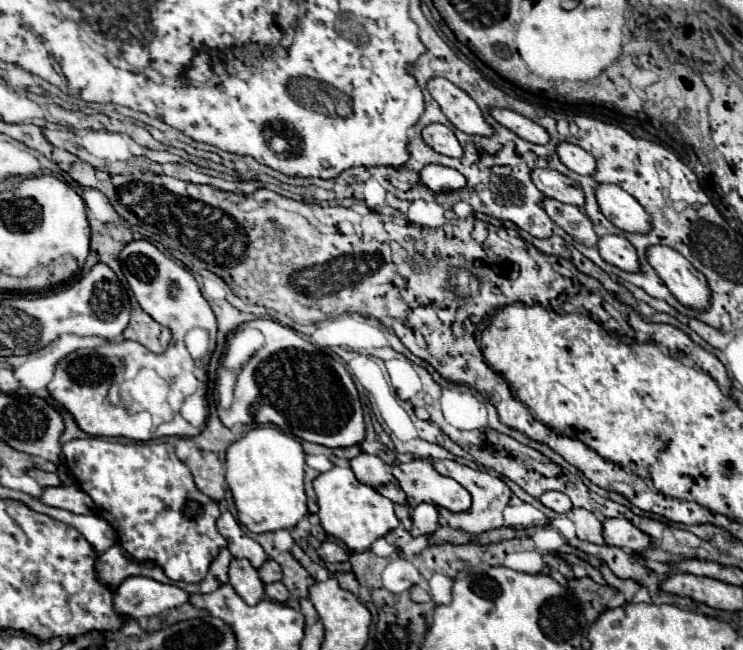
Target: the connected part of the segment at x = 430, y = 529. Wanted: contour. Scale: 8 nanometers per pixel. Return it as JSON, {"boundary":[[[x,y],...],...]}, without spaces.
{"boundary":[[[420,503],[412,511],[412,535],[432,535],[438,529],[438,509],[430,503]]]}

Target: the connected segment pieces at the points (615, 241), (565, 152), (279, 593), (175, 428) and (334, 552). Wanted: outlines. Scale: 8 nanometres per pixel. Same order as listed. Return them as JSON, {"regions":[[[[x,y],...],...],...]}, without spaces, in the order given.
{"regions":[[[[612,233],[600,235],[596,249],[606,263],[616,265],[622,271],[638,271],[640,269],[638,255],[626,237],[612,235]]],[[[564,141],[564,143],[558,143],[558,145],[556,145],[556,153],[558,153],[560,161],[562,161],[568,169],[572,169],[572,171],[576,171],[576,173],[580,173],[580,175],[590,175],[590,173],[594,173],[594,159],[590,159],[590,153],[582,151],[582,147]]],[[[276,581],[276,583],[266,585],[266,587],[264,587],[264,593],[266,593],[268,599],[272,599],[272,601],[280,601],[280,603],[288,601],[288,597],[290,597],[290,593],[288,593],[288,589],[284,587],[282,581]]],[[[176,411],[176,419],[174,419],[174,423],[170,423],[170,425],[166,425],[166,427],[162,427],[162,437],[168,437],[168,435],[178,435],[178,437],[194,437],[194,435],[198,435],[200,433],[200,429],[198,427],[192,427],[190,423],[186,423],[182,417],[180,417],[180,413]]],[[[324,541],[324,543],[320,543],[320,547],[316,549],[316,553],[318,553],[318,557],[324,561],[324,565],[326,565],[326,569],[328,569],[330,573],[350,571],[348,555],[346,555],[346,551],[344,551],[340,545],[336,545],[336,543],[332,543],[332,541]]]]}

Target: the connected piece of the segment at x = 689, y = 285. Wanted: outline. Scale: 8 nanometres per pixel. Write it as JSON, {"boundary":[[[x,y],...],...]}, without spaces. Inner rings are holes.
{"boundary":[[[666,245],[646,249],[646,259],[668,291],[686,307],[706,309],[710,305],[710,289],[704,275],[698,275],[690,261]]]}

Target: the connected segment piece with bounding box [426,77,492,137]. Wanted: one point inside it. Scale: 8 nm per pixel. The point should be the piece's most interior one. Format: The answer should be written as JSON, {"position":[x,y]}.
{"position":[462,112]}

